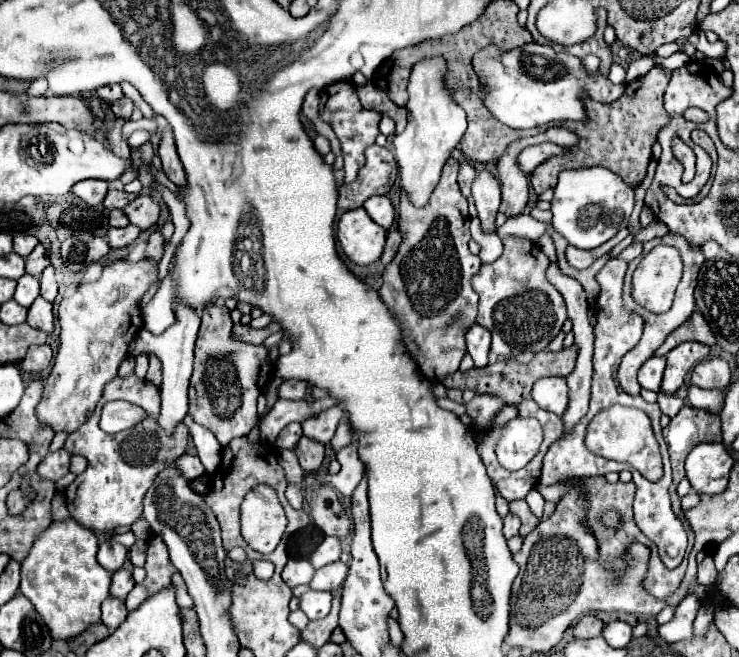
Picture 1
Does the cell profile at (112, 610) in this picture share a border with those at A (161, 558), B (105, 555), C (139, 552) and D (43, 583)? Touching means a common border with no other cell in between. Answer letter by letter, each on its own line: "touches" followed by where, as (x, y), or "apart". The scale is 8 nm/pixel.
A: touches (126, 606)
B: apart
C: apart
D: touches (100, 608)

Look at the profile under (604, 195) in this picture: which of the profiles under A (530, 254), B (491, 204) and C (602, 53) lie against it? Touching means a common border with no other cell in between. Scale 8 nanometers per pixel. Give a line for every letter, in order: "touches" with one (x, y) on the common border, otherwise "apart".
A: apart
B: apart
C: apart

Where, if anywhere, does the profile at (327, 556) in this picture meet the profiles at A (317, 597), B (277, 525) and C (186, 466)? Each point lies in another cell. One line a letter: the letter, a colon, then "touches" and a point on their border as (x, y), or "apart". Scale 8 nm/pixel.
A: apart
B: apart
C: apart

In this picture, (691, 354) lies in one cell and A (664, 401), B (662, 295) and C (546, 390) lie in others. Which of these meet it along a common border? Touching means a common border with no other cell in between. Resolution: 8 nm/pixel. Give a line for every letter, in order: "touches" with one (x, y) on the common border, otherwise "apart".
A: touches (667, 393)
B: apart
C: apart

